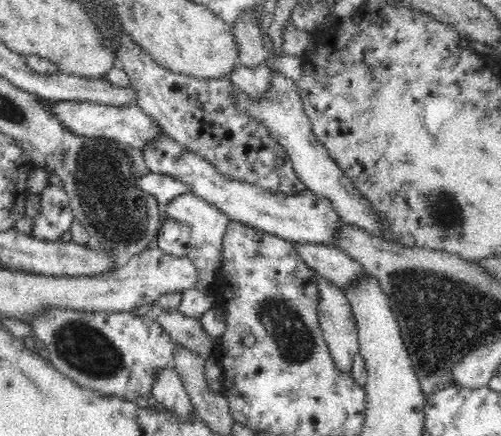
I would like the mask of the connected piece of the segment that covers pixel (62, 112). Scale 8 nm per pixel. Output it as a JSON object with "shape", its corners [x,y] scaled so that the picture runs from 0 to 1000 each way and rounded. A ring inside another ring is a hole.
{"shape":[[[92,229],[90,239],[98,239],[94,248],[102,248],[102,257],[126,280],[126,289],[146,298],[150,310],[210,317],[279,344],[289,342],[301,323],[325,314],[327,300],[321,287],[269,236],[228,243],[162,229],[106,229],[104,234]]]}

